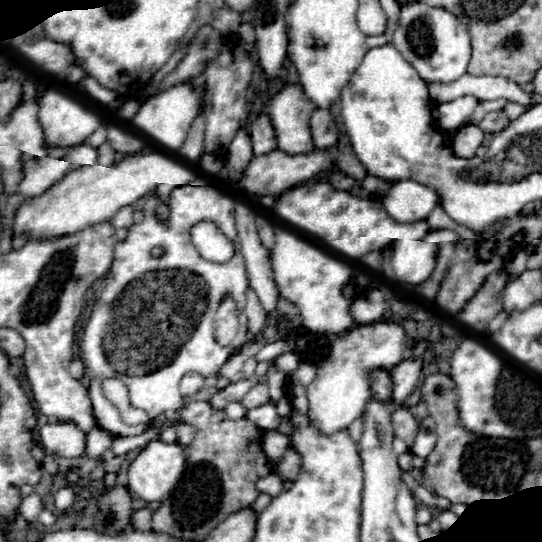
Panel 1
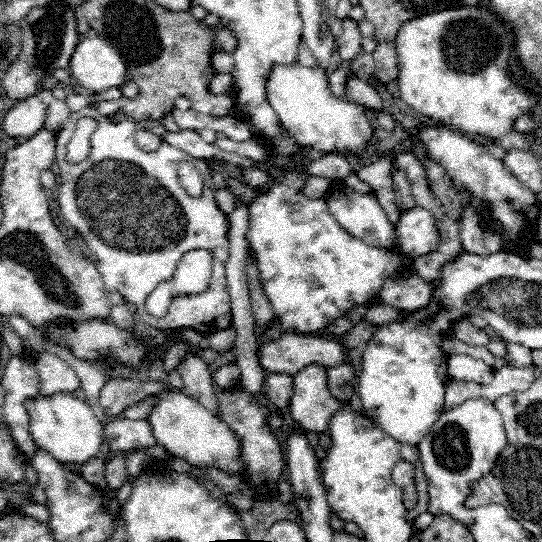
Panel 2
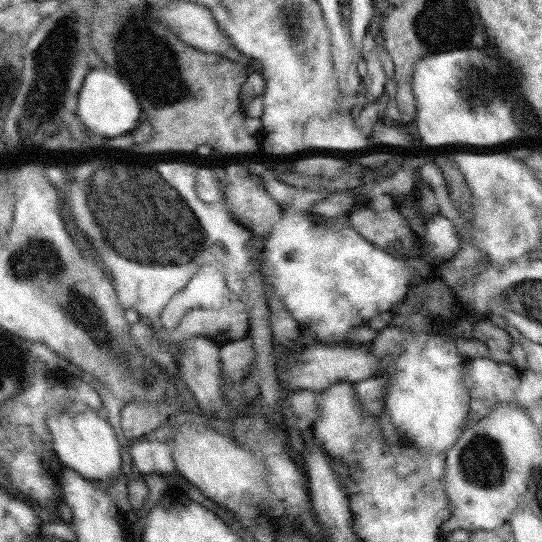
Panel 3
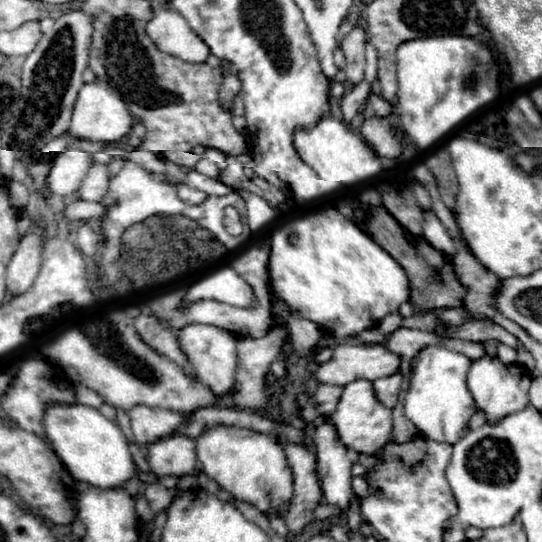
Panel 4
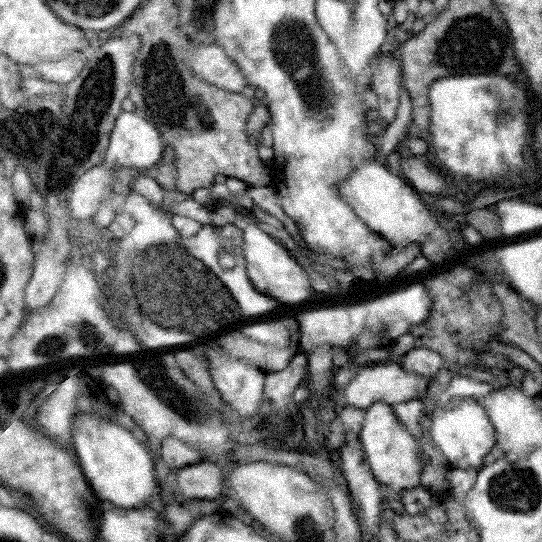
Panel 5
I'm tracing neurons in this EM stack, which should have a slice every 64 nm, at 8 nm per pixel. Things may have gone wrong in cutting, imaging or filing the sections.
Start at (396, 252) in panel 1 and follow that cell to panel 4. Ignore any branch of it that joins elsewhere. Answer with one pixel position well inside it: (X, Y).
(437, 236)

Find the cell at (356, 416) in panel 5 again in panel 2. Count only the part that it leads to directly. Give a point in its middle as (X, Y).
(279, 386)

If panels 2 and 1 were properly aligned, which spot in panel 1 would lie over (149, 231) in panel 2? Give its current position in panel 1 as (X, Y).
(170, 289)

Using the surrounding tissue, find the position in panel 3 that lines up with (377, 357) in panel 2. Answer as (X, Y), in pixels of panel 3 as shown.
(402, 367)

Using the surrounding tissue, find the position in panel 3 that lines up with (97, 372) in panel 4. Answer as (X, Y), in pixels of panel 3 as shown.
(100, 375)

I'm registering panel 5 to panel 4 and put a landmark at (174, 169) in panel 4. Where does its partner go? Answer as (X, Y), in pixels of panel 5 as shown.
(172, 196)

